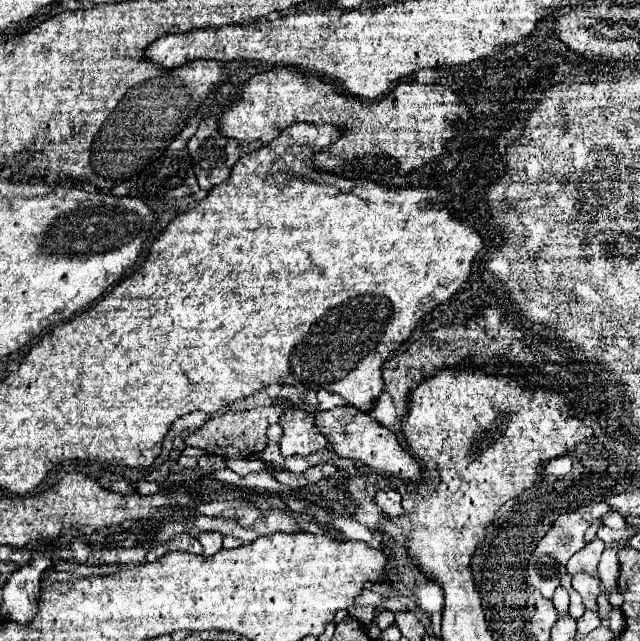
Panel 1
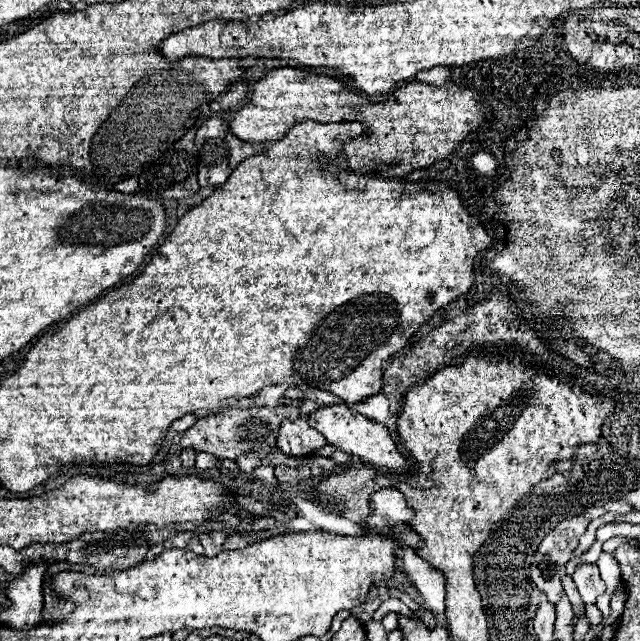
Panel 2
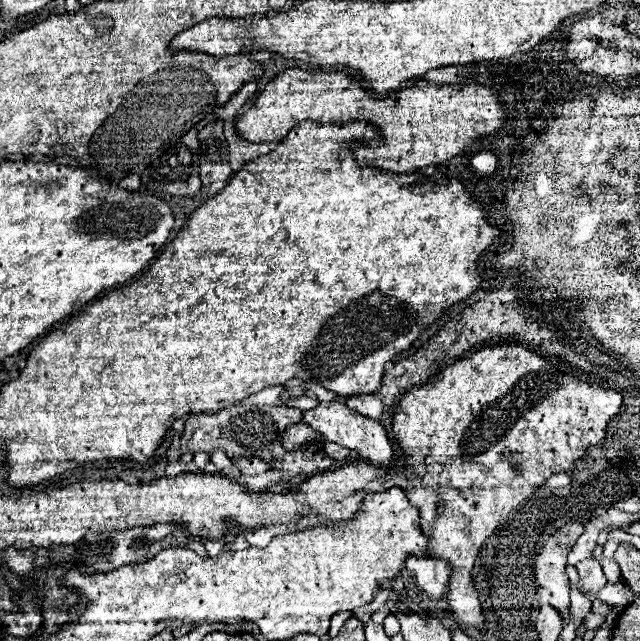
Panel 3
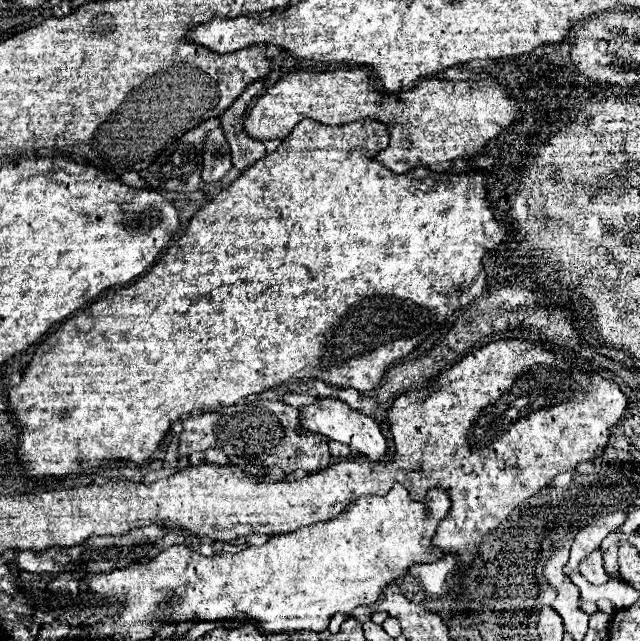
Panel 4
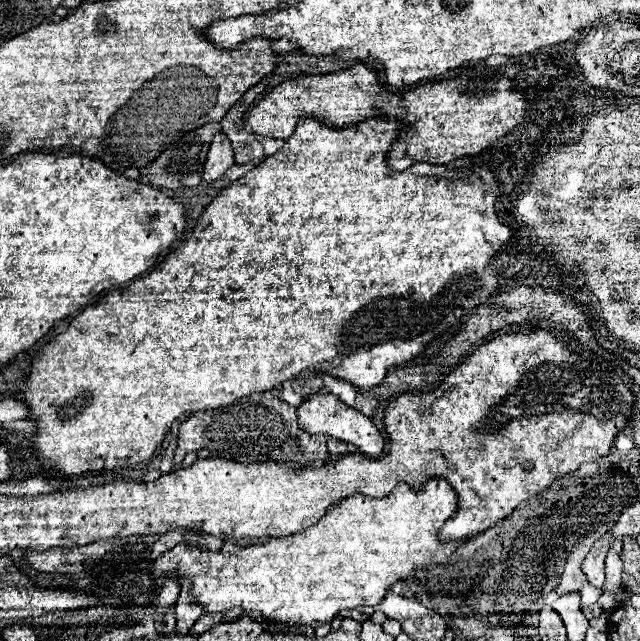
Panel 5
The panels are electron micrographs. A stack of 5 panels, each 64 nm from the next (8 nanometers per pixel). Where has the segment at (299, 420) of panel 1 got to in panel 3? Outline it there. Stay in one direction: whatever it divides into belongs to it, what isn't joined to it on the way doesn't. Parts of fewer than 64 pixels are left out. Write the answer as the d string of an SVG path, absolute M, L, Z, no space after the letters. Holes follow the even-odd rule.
M304 422L292 424L282 434L282 446L288 452L290 450L298 450L298 448L302 448L306 444L314 444L314 442L324 442L324 436L320 432L314 432L314 428L310 428Z

